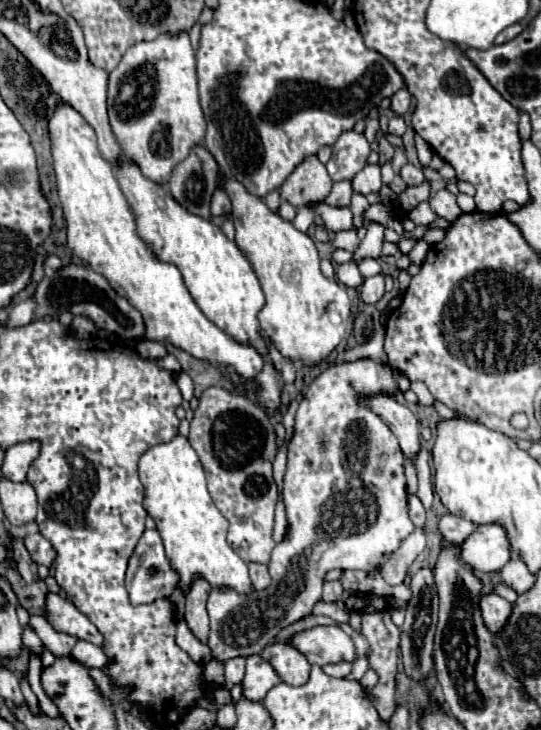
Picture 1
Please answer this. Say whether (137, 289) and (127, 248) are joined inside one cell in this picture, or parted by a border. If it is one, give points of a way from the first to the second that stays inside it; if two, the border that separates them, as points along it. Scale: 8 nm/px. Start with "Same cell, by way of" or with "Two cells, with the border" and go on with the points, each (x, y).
Same cell, by way of (140, 269)

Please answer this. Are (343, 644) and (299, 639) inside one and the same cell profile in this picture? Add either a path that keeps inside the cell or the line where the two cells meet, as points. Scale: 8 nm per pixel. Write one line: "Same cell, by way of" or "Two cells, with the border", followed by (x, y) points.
Same cell, by way of (320, 640)

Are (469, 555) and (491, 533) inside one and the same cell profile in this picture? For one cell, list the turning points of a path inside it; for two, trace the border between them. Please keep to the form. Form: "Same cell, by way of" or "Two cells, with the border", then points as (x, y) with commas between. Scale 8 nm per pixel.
Same cell, by way of (488, 548)

